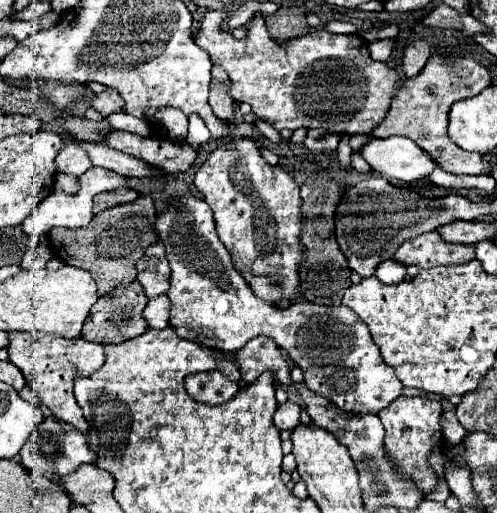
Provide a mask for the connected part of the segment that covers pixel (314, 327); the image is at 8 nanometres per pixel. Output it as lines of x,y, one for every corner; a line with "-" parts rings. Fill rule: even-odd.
166,178
164,194
168,196
168,204
156,222
156,232
162,244
166,246
166,258
172,268
170,292
168,292
170,326
180,338
186,338
190,342
202,344
212,350
236,352
248,340
256,336
268,336
282,350
286,350
288,356
302,368
304,382
306,386
310,386
310,390
326,398
332,398
332,402
338,408
352,414
366,414
366,412
378,414
382,408
390,406
390,402
394,402
400,396
402,384
398,382
398,378
394,378
394,370
390,370
390,366
382,362
380,350
374,346
368,326
360,322
360,318
348,306
332,308
332,306
310,304
304,300
304,302
294,302
286,310
280,310
274,304
254,296
242,274
236,272
236,268
232,266
232,258
216,234
210,206
202,202
202,198
196,198
184,180

